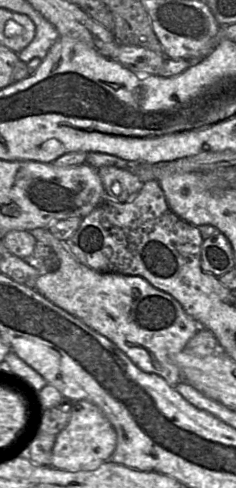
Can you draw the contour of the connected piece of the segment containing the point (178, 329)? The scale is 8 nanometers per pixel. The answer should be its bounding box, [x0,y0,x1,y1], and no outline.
[30,228,200,388]

